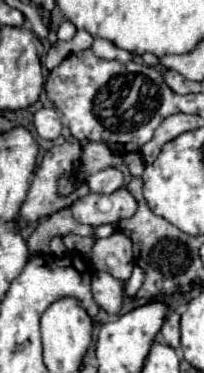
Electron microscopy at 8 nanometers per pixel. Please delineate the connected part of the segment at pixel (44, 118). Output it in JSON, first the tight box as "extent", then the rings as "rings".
{"extent":[33,107,61,139],"rings":[[[41,107],[37,109],[35,117],[33,117],[33,125],[39,133],[39,137],[43,139],[57,139],[61,135],[61,117],[55,109],[47,109],[47,107]]]}

